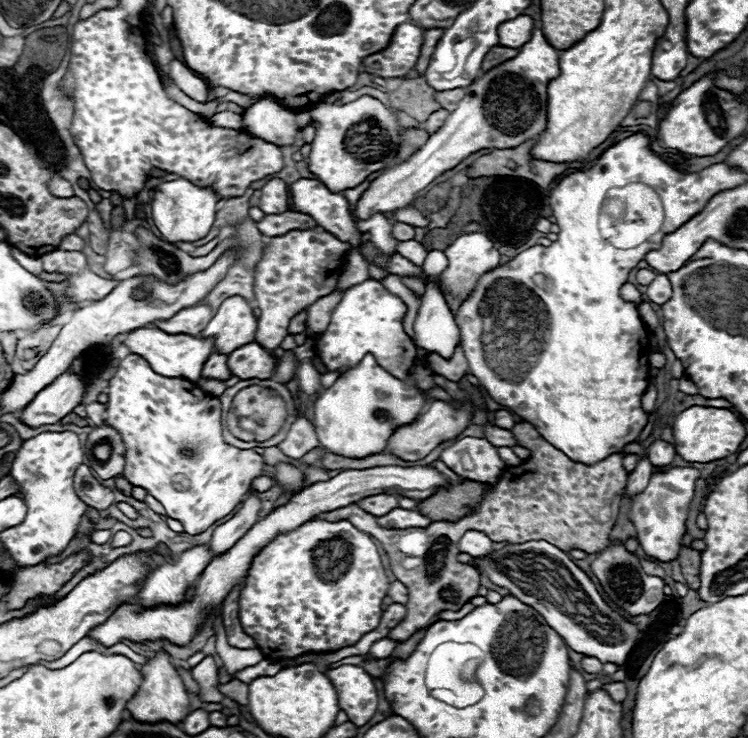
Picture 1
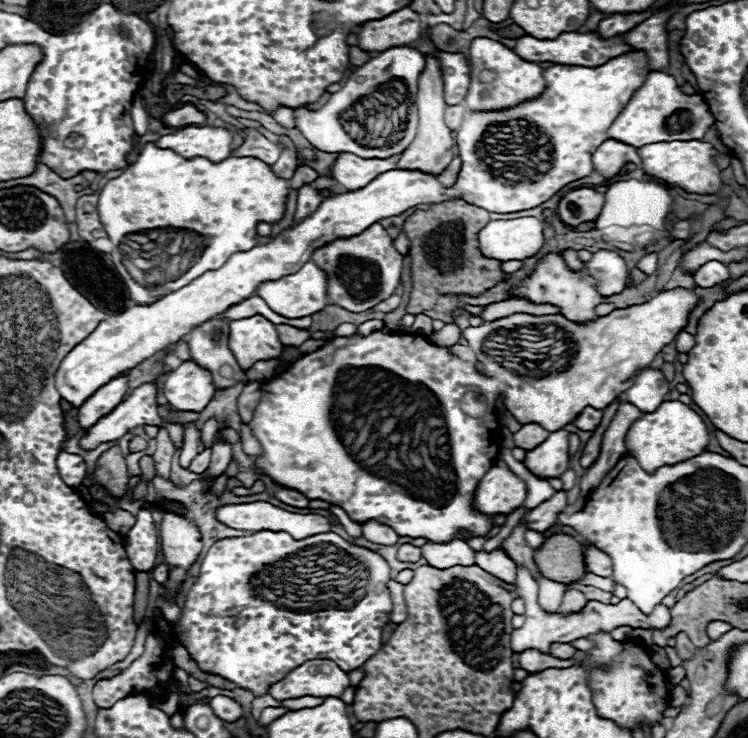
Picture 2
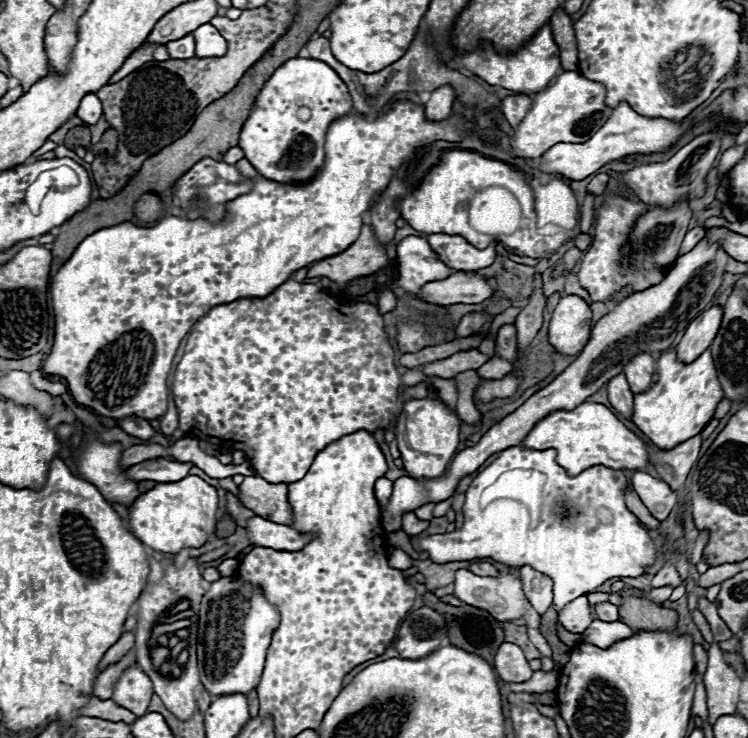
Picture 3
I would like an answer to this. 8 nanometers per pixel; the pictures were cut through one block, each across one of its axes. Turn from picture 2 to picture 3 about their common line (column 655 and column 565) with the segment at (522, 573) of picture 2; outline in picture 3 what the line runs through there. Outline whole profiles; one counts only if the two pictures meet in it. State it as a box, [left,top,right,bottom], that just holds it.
[560,598,592,634]

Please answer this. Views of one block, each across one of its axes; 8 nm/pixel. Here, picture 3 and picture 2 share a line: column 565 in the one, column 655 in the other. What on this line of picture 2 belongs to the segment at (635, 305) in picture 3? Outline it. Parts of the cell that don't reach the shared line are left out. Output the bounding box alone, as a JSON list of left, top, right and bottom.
[622,368,670,412]

